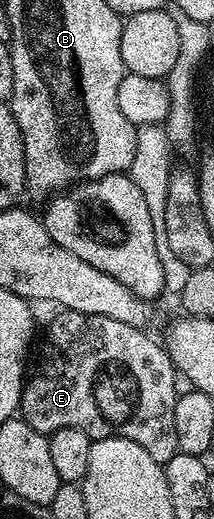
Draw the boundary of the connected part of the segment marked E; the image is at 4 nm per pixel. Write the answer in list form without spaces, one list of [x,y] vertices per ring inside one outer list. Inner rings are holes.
[[[68,311],[58,314],[46,327],[46,333],[41,337],[43,347],[38,349],[34,361],[32,358],[25,384],[21,387],[21,420],[46,435],[63,427],[79,427],[79,431],[87,431],[87,435],[94,441],[122,437],[142,445],[157,465],[165,466],[179,452],[175,439],[175,403],[178,399],[175,391],[175,366],[166,346],[156,345],[145,334],[144,328],[119,323],[119,319],[114,317]]]

